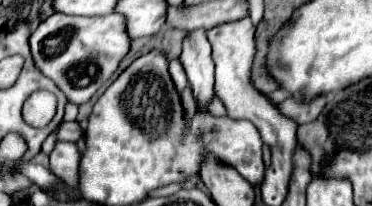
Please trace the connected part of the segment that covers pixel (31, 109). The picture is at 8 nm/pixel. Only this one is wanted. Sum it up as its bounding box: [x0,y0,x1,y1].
[22,90,56,128]

